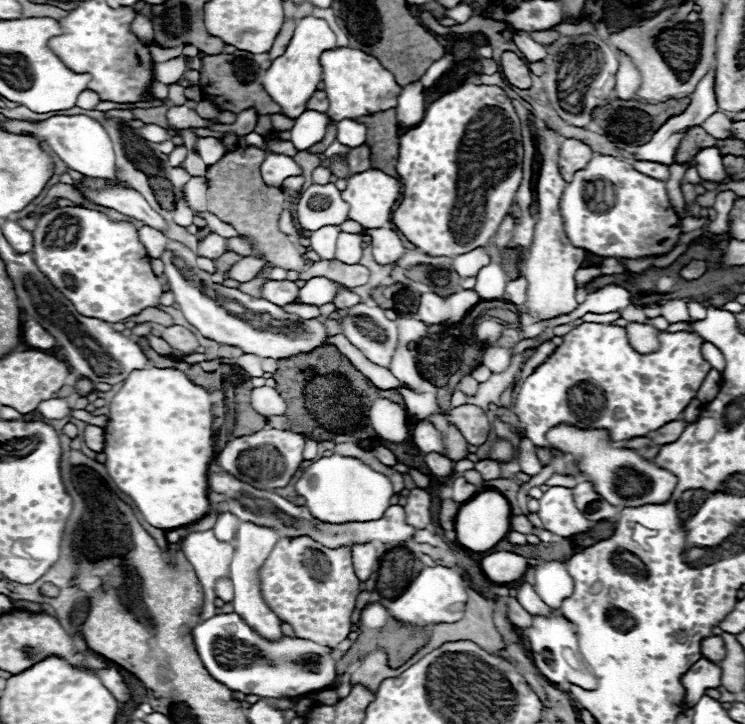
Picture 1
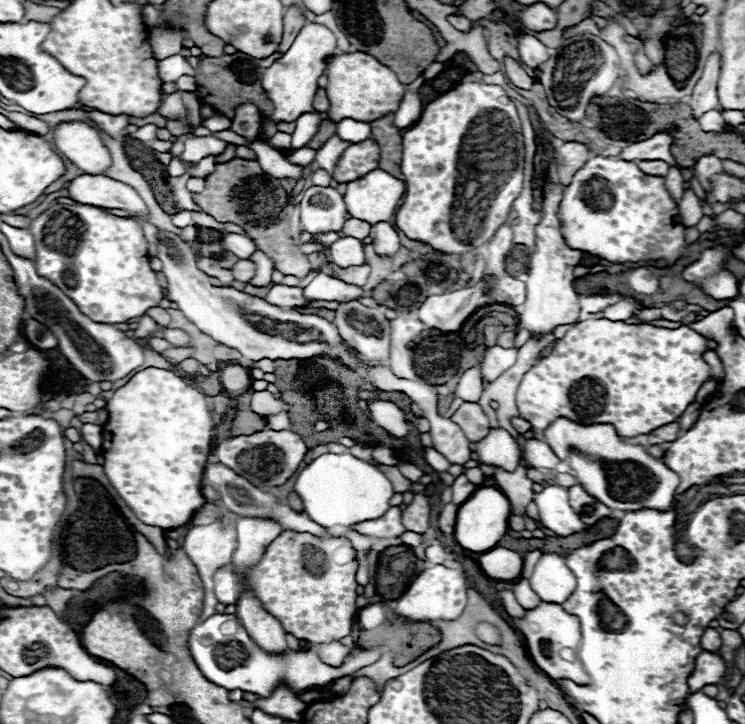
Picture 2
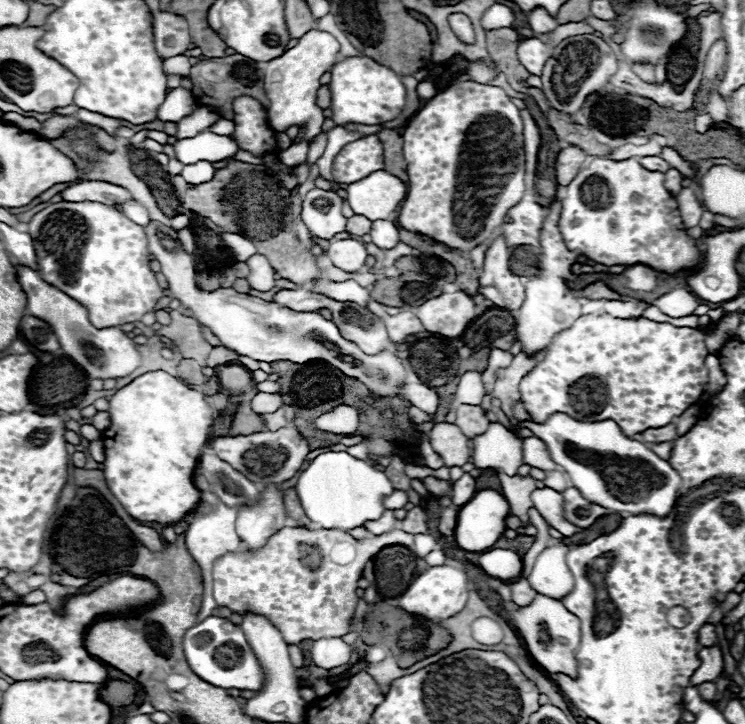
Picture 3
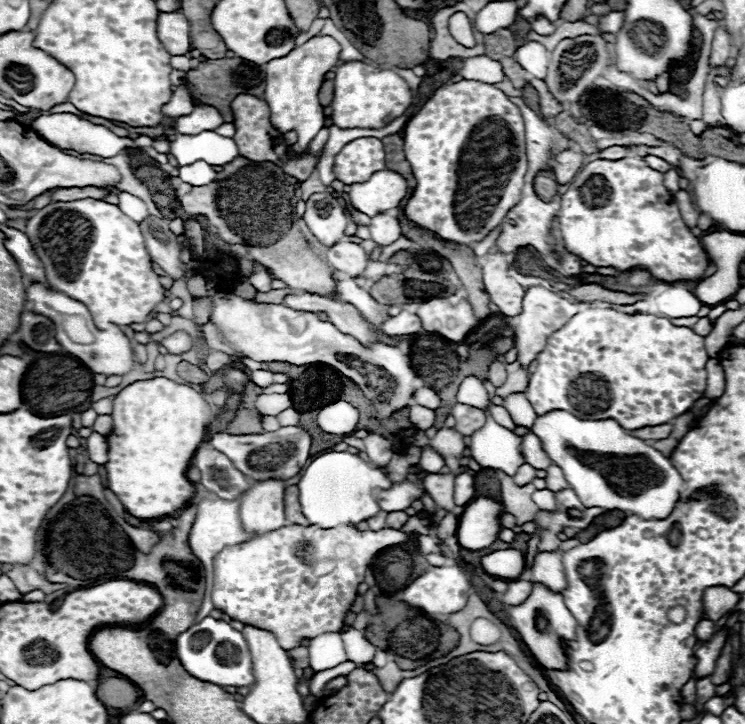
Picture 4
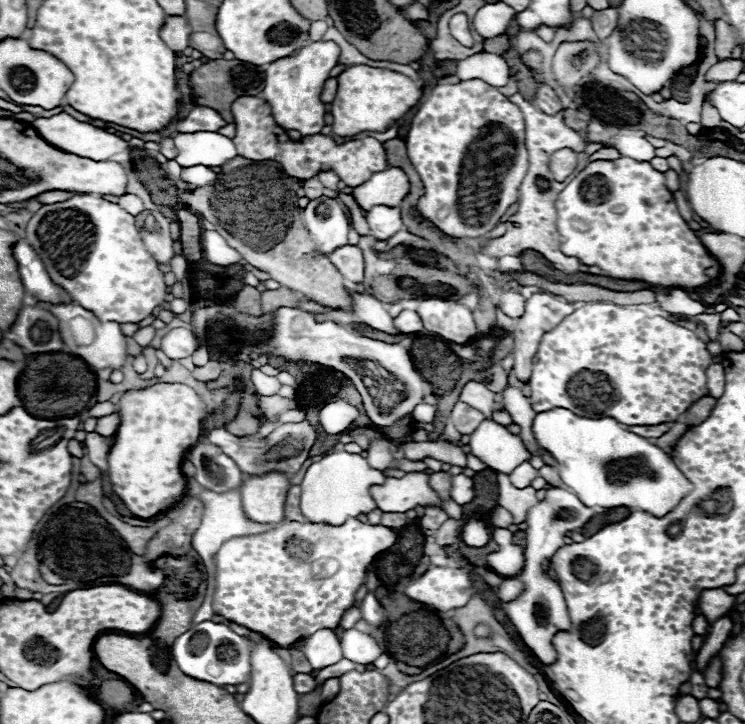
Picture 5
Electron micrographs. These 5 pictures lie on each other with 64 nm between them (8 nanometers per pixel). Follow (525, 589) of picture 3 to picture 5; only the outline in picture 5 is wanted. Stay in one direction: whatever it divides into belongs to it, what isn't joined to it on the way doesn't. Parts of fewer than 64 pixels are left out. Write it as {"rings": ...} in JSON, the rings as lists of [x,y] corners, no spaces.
{"rings":[[[502,578],[502,584],[496,590],[497,597],[504,602],[514,600],[522,592],[522,582],[516,578]]]}

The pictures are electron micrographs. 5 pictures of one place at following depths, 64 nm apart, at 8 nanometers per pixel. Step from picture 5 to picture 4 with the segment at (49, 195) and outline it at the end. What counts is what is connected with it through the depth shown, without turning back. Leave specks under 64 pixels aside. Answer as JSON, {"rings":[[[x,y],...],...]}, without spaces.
{"rings":[[[58,188],[52,194],[52,202],[68,202],[68,200],[78,200],[78,198],[96,198],[96,200],[104,200],[104,196],[108,194],[120,194],[118,190],[100,190],[100,188]]]}

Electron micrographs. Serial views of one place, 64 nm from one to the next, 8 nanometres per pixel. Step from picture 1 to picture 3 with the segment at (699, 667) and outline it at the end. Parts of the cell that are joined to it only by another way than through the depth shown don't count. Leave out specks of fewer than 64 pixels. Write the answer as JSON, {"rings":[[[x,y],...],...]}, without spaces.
{"rings":[[[718,644],[700,648],[698,658],[700,658],[700,668],[696,668],[696,672],[692,674],[690,684],[698,686],[702,682],[712,682],[714,678],[720,676],[724,662],[722,662],[722,650]]]}

